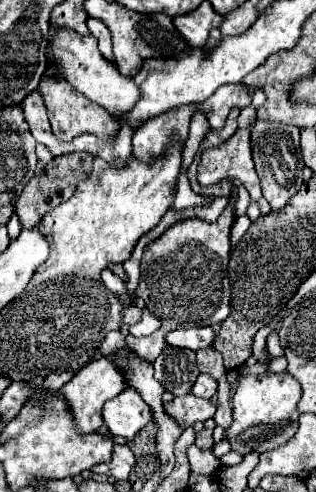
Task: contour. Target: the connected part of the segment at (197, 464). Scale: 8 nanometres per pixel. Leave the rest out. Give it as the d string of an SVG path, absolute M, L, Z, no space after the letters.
M198 445L188 447L188 461L194 473L202 475L214 475L216 469L220 469L220 461L212 455L210 449L198 449Z

